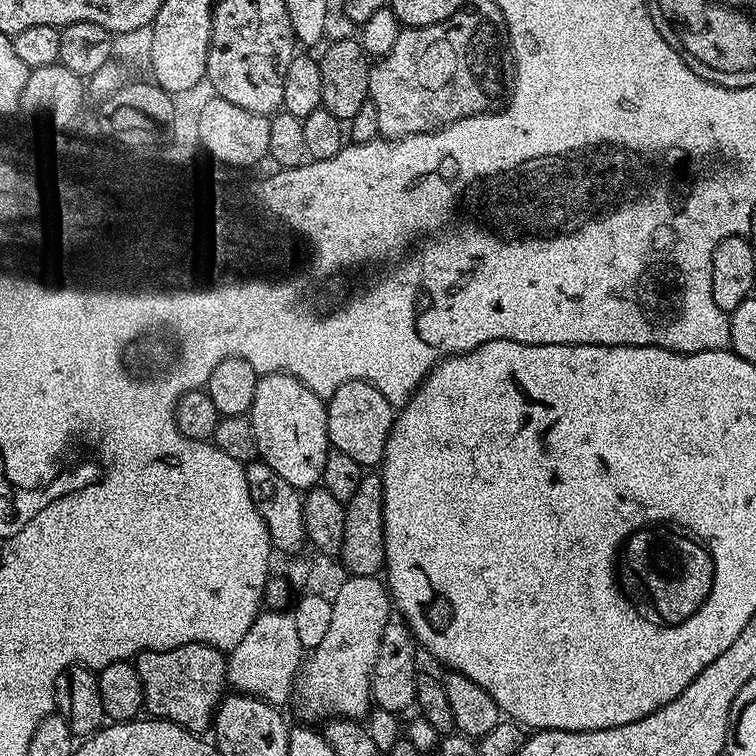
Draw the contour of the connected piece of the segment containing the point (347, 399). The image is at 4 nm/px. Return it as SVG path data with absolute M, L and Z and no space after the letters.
M351 380L332 396L327 397L328 443L333 449L354 458L362 466L379 465L384 459L386 442L392 429L394 409L390 401L379 390L365 380Z

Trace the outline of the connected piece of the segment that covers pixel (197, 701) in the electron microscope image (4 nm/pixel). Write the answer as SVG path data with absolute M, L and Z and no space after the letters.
M187 644L165 652L141 652L134 663L142 678L144 708L149 717L169 720L197 734L213 727L216 706L225 695L228 679L228 662L221 649Z

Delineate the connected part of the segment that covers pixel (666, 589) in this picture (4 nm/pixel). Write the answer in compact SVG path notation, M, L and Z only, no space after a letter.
M664 526L639 528L628 537L622 552L625 557L628 555L629 566L648 587L652 604L656 607L655 615L661 621L679 624L681 620L690 618L690 614L694 614L710 594L714 578L712 554L699 540L683 531L669 530Z

